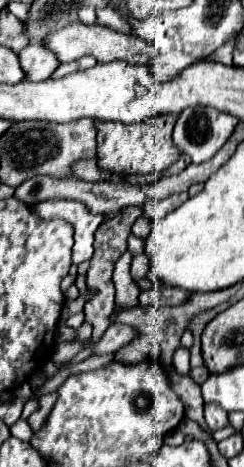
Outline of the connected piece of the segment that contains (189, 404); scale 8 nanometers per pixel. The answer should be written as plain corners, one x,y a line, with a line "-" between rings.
175,370
169,372
169,378
173,382
173,388
177,390
177,396
185,406
185,416
189,420
195,420
201,426
201,430
209,434
209,428
205,426
205,420
203,420
203,398
201,398
199,384
195,384
191,376
179,376

